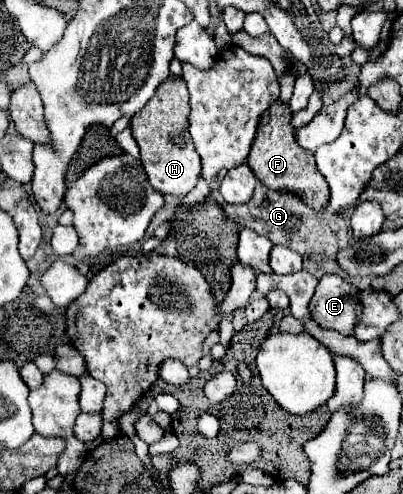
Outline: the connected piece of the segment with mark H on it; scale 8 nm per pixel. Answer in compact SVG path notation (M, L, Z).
M168 77L158 87L150 103L144 105L144 109L138 111L130 121L132 135L140 147L142 165L150 179L150 185L160 193L172 193L178 197L188 195L200 179L200 155L196 153L192 137L188 133L188 101L190 95L184 79Z

